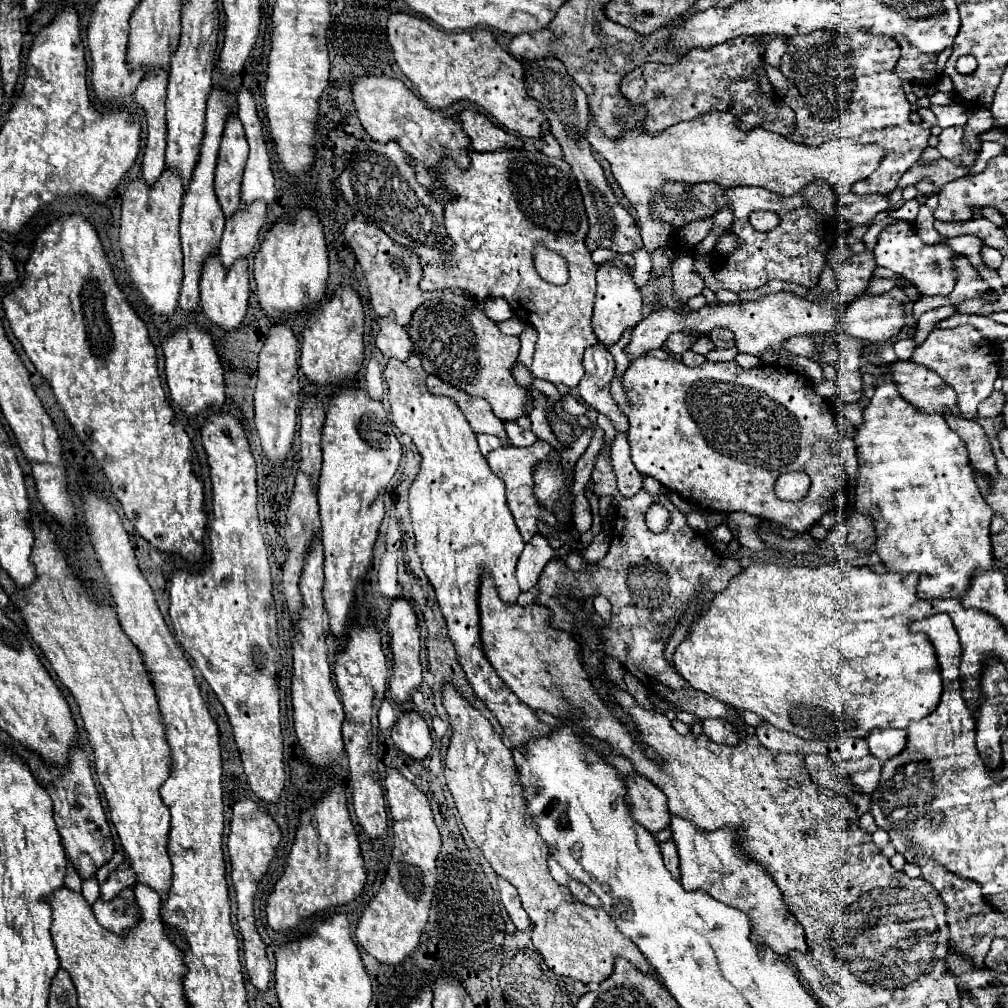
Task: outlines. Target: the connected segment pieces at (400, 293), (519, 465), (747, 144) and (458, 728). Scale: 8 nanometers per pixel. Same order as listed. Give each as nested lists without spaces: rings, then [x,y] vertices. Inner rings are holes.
[[[346,222],[344,236],[364,272],[374,312],[378,312],[378,316],[392,314],[400,326],[406,326],[412,318],[412,312],[430,298],[430,292],[422,292],[418,288],[422,266],[418,264],[416,256],[412,256],[412,252],[404,252],[404,248],[400,248],[398,244],[392,244],[392,240],[380,228],[368,222]]]
[[[536,440],[532,446],[526,446],[526,448],[516,448],[516,446],[502,446],[498,450],[492,450],[488,456],[486,456],[486,462],[490,464],[492,472],[496,476],[500,476],[506,484],[506,498],[508,498],[508,506],[510,506],[510,512],[522,532],[522,538],[528,540],[532,538],[534,534],[538,534],[538,522],[546,522],[550,528],[556,528],[560,530],[556,518],[548,512],[548,510],[540,510],[540,504],[536,504],[536,498],[532,494],[532,468],[534,464],[546,460],[546,458],[552,458],[552,446],[544,440]]]
[[[710,112],[696,120],[674,124],[656,136],[644,132],[640,124],[636,128],[624,126],[622,136],[616,140],[608,138],[598,128],[592,116],[586,130],[586,140],[598,154],[602,154],[610,162],[616,182],[620,184],[628,202],[638,212],[643,248],[638,252],[632,252],[632,276],[638,286],[644,286],[650,278],[650,252],[667,245],[674,230],[672,224],[666,224],[664,220],[652,216],[652,200],[664,184],[680,182],[692,186],[702,182],[714,182],[720,188],[762,186],[782,196],[792,196],[808,182],[824,178],[836,194],[848,194],[854,182],[868,178],[878,168],[878,162],[884,154],[882,148],[874,144],[864,146],[856,144],[854,140],[832,138],[826,144],[812,148],[804,144],[794,144],[784,136],[772,134],[764,128],[750,128],[744,132],[740,128],[740,120],[730,112]]]
[[[444,684],[442,704],[450,716],[450,726],[454,730],[450,738],[448,754],[446,754],[444,774],[446,774],[448,788],[454,796],[456,808],[460,812],[462,824],[466,826],[474,844],[484,852],[494,872],[500,878],[508,880],[518,890],[522,906],[532,920],[532,942],[536,950],[544,956],[544,962],[548,964],[548,968],[552,968],[558,974],[580,980],[584,984],[600,984],[602,980],[608,978],[608,974],[612,974],[614,960],[620,956],[632,962],[644,974],[650,974],[650,966],[644,960],[644,956],[640,956],[640,950],[636,948],[636,944],[632,944],[632,940],[628,940],[628,936],[624,936],[616,928],[616,922],[602,908],[592,908],[582,902],[576,902],[572,892],[552,878],[548,864],[546,864],[548,846],[544,844],[544,840],[540,840],[540,834],[536,832],[528,816],[524,816],[524,796],[518,784],[518,774],[516,774],[516,766],[512,760],[512,752],[508,746],[504,746],[502,738],[496,734],[492,724],[460,694],[460,690],[454,684]]]

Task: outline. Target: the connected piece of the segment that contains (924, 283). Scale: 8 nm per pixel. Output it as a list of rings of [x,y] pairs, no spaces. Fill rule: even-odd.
[[[898,222],[898,224],[892,224],[886,230],[882,230],[878,236],[874,254],[876,254],[876,262],[880,266],[886,266],[892,272],[896,272],[898,276],[912,280],[916,284],[916,288],[920,290],[920,294],[924,294],[924,296],[938,296],[938,294],[944,296],[944,294],[952,292],[952,286],[956,282],[952,256],[956,252],[946,244],[934,244],[934,246],[924,244],[916,236],[916,230],[910,222]]]

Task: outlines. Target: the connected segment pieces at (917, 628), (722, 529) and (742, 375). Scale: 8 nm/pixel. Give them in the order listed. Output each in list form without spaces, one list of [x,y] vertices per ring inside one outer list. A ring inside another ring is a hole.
[[[934,614],[926,620],[914,622],[910,624],[910,632],[924,632],[928,636],[936,650],[938,662],[944,662],[944,658],[960,658],[962,648],[948,614]]]
[[[721,524],[711,532],[711,540],[714,543],[715,542],[729,543],[733,539],[731,530],[728,528],[728,526],[725,525],[726,524]]]
[[[640,356],[636,358],[628,370],[624,372],[624,384],[628,388],[628,398],[634,402],[634,410],[628,414],[628,420],[630,420],[630,428],[628,428],[628,442],[630,442],[630,450],[632,450],[632,462],[636,466],[638,472],[642,474],[648,474],[652,478],[656,478],[664,488],[668,490],[676,490],[684,500],[688,500],[690,504],[706,510],[706,512],[724,512],[724,514],[730,514],[730,512],[748,512],[752,516],[758,516],[758,518],[764,518],[768,522],[778,522],[780,526],[786,526],[788,530],[794,530],[794,532],[808,532],[810,526],[814,526],[826,512],[834,512],[834,510],[844,510],[846,508],[846,496],[844,494],[844,486],[846,486],[846,472],[844,472],[844,460],[842,460],[842,454],[840,450],[836,448],[834,454],[822,454],[822,456],[816,456],[812,452],[812,446],[816,440],[830,440],[834,444],[838,444],[842,440],[842,434],[836,430],[834,426],[834,412],[826,406],[824,398],[818,396],[810,384],[810,380],[802,374],[796,374],[794,370],[790,368],[776,368],[776,366],[766,366],[766,364],[760,364],[756,368],[750,368],[750,370],[744,370],[740,366],[736,366],[736,362],[704,362],[702,366],[686,366],[674,358],[666,358],[666,360],[658,360],[658,358],[652,358],[652,356]],[[792,470],[802,470],[810,476],[812,480],[812,486],[806,494],[804,500],[800,502],[784,502],[776,496],[774,492],[774,482],[778,480],[778,476],[786,474],[786,472],[792,472]]]

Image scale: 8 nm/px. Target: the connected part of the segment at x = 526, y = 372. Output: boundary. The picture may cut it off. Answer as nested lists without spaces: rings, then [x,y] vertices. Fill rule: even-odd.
[[[516,362],[512,366],[512,376],[514,376],[514,380],[516,380],[518,386],[526,388],[528,392],[532,392],[532,380],[534,380],[534,376],[532,376],[530,368],[526,368],[522,362]]]

